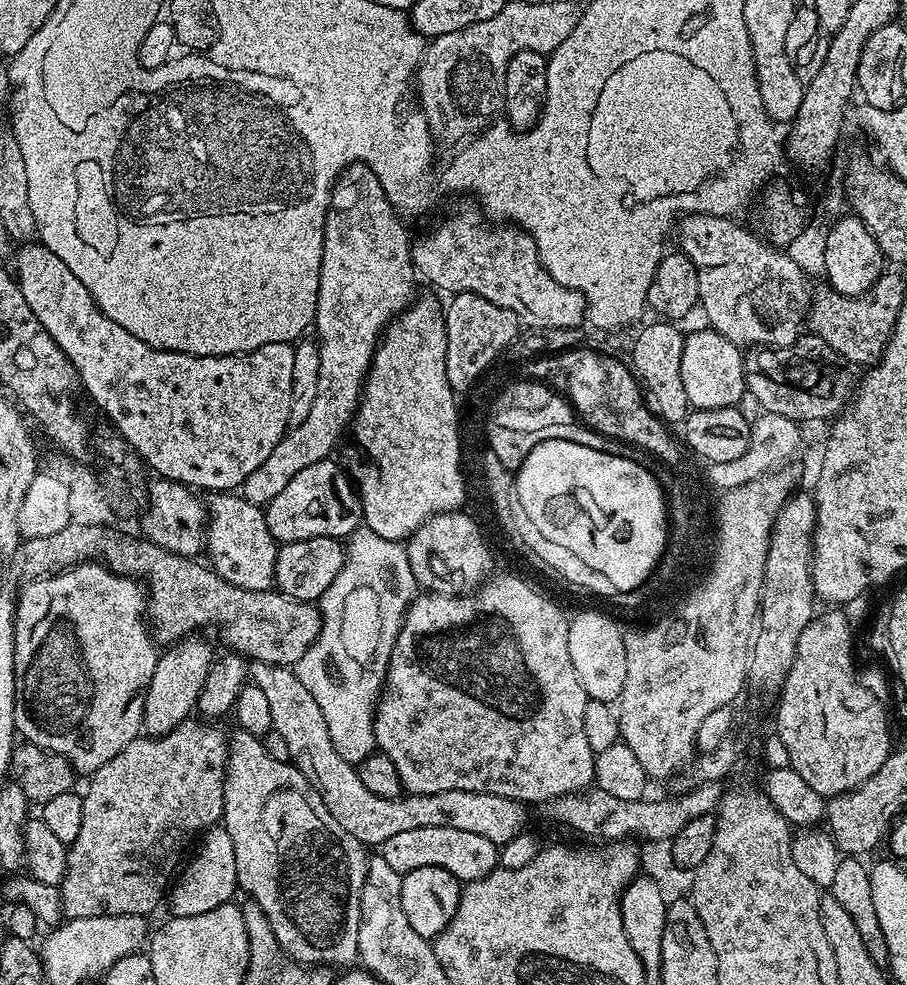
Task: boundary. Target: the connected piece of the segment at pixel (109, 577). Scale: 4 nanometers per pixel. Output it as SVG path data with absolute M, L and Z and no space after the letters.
M85 562L74 564L55 574L43 578L33 579L24 588L18 604L24 608L32 608L32 625L29 628L17 627L14 632L14 651L12 661L16 672L24 672L28 668L28 688L24 688L24 700L28 700L28 732L32 732L31 743L47 748L50 752L62 754L72 763L72 767L80 774L96 772L110 758L114 758L130 742L134 742L141 735L144 727L144 699L146 690L150 686L150 678L154 678L154 661L158 655L157 645L152 639L149 625L146 623L146 592L133 577L122 576L119 572L100 562Z

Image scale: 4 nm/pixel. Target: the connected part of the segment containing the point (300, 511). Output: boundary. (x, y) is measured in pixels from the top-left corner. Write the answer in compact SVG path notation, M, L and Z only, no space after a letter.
M332 458L319 460L314 462L314 466L306 466L302 470L298 470L298 474L294 474L294 478L290 478L290 482L286 482L286 490L282 490L282 494L278 494L264 508L266 526L277 542L289 544L306 538L322 538L323 536L348 538L353 531L361 527L364 511L360 493L350 479L349 473L341 465L340 469L334 461L335 459Z

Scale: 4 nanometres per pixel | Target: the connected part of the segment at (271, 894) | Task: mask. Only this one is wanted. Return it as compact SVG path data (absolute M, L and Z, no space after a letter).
M243 730L231 733L228 745L222 826L234 842L238 885L265 910L284 952L291 959L309 966L355 965L358 960L360 895L366 882L369 849L339 825L318 790L293 763L278 762L267 753L261 737Z

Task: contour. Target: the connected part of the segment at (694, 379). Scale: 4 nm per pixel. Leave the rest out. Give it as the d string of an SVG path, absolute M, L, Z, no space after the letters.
M710 326L701 332L688 332L682 346L682 386L686 386L689 405L697 409L731 408L746 396L746 371L741 349Z

